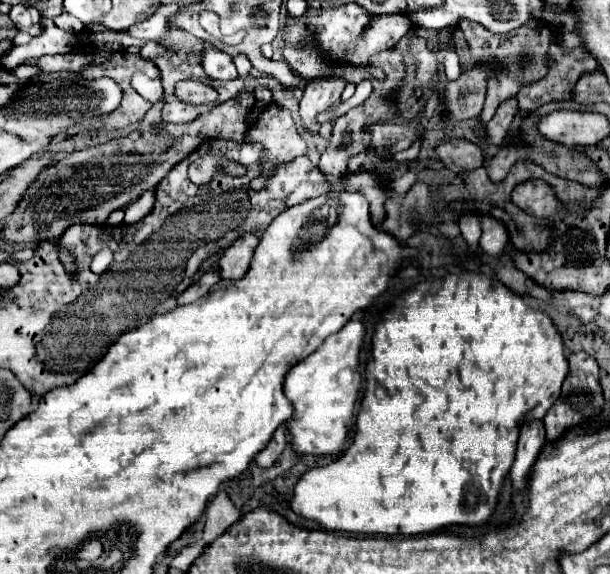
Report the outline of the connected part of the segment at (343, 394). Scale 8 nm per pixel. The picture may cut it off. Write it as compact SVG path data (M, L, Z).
M351 319L343 331L329 335L323 345L299 361L285 377L283 391L293 403L295 413L287 421L293 433L293 449L309 455L337 455L349 443L353 409L361 389L359 351L365 337L365 323Z

